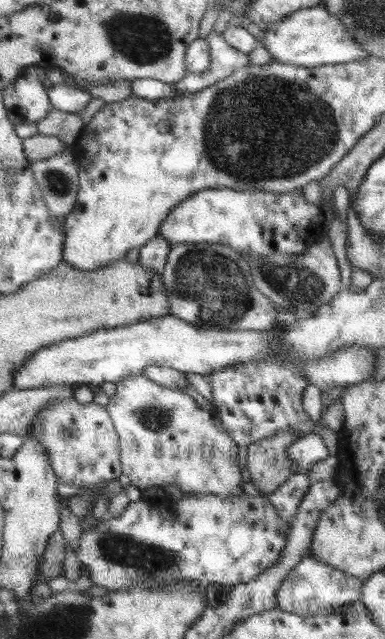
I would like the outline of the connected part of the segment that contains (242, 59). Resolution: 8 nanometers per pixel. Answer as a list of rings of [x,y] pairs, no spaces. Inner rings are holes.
[[[211,31],[206,38],[210,46],[211,64],[202,73],[187,73],[176,83],[176,94],[191,94],[203,90],[223,78],[233,74],[237,69],[251,65],[248,55],[233,48],[222,35]]]

